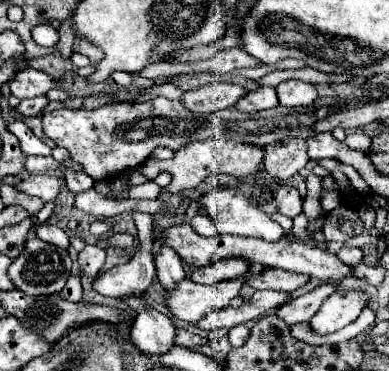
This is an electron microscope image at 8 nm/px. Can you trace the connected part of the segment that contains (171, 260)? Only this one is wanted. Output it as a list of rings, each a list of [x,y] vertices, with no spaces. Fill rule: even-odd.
[[[163,246],[161,252],[155,256],[155,266],[157,266],[157,280],[167,292],[171,292],[185,278],[181,258],[169,246]]]

